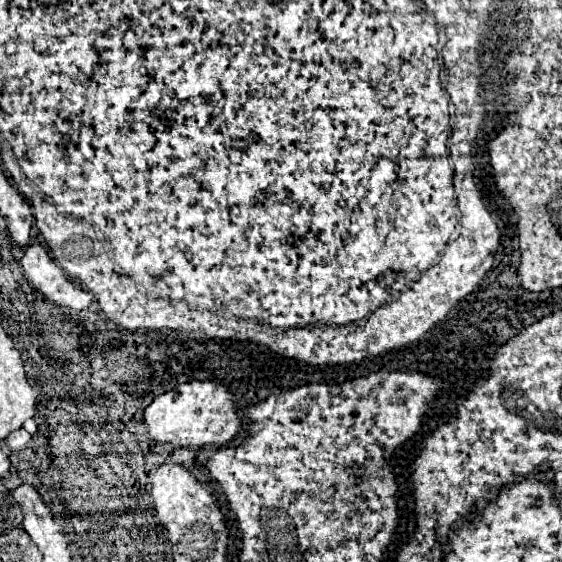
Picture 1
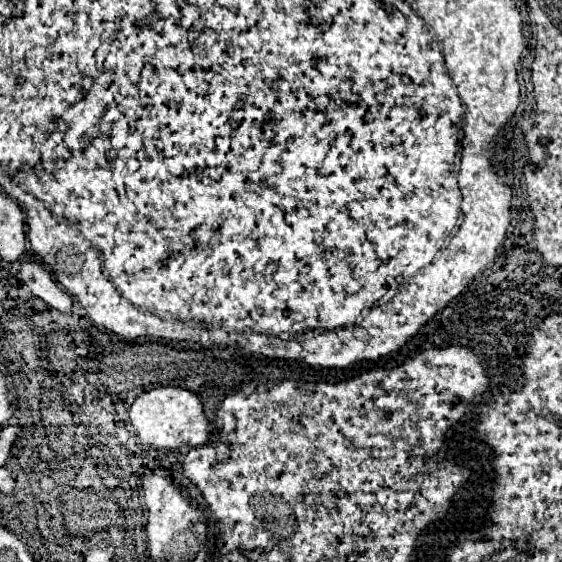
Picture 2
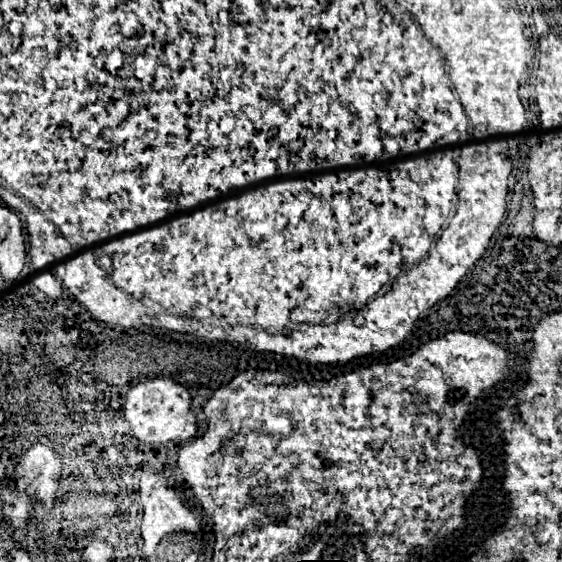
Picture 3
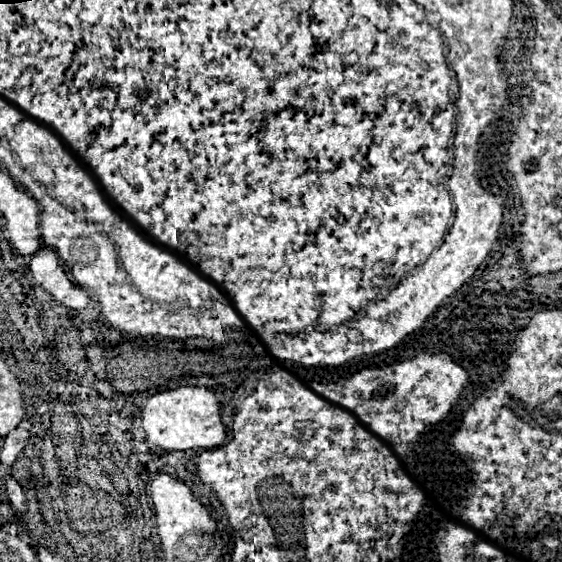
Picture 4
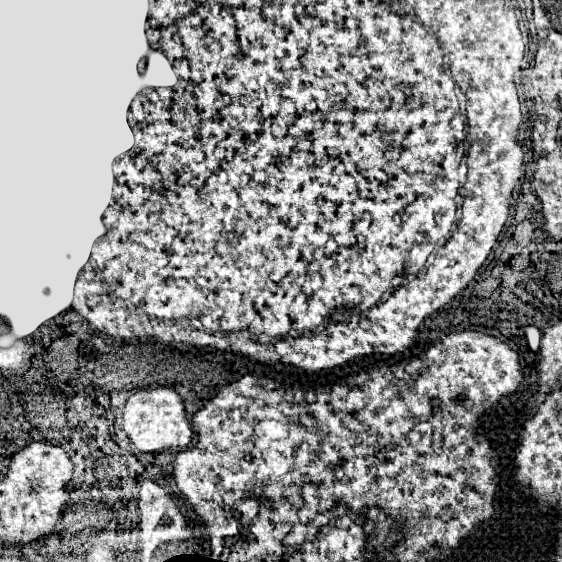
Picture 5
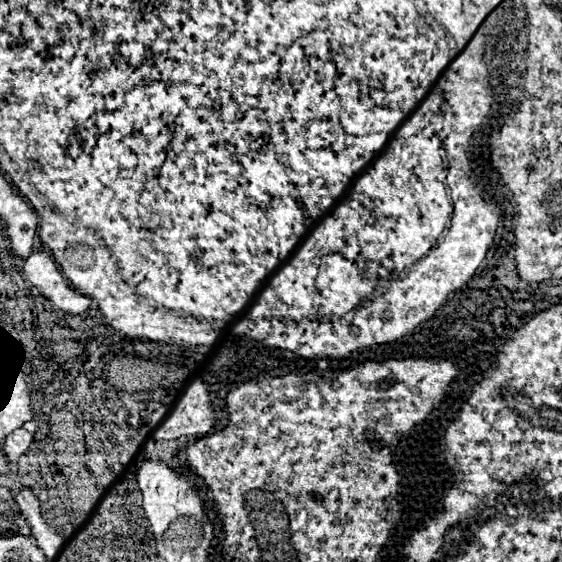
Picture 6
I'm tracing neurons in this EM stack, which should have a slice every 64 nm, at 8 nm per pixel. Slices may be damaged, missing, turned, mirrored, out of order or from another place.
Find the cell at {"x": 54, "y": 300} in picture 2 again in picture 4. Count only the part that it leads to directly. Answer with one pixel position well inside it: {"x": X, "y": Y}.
{"x": 48, "y": 270}

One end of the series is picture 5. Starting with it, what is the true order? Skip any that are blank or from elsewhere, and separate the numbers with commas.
5, 3, 2, 4, 6, 1

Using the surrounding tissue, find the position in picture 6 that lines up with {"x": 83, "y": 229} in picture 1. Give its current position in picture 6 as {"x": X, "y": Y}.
{"x": 89, "y": 234}

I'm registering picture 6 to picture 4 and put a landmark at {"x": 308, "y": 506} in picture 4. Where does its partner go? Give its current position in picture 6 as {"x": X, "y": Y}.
{"x": 294, "y": 514}

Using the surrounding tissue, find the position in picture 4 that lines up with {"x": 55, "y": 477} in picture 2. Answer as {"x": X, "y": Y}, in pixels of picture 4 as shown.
{"x": 59, "y": 481}

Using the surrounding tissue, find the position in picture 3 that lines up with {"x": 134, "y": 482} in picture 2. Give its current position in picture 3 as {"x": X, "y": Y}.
{"x": 132, "y": 477}

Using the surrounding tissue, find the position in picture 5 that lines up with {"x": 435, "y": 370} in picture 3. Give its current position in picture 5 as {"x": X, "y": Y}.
{"x": 437, "y": 375}

